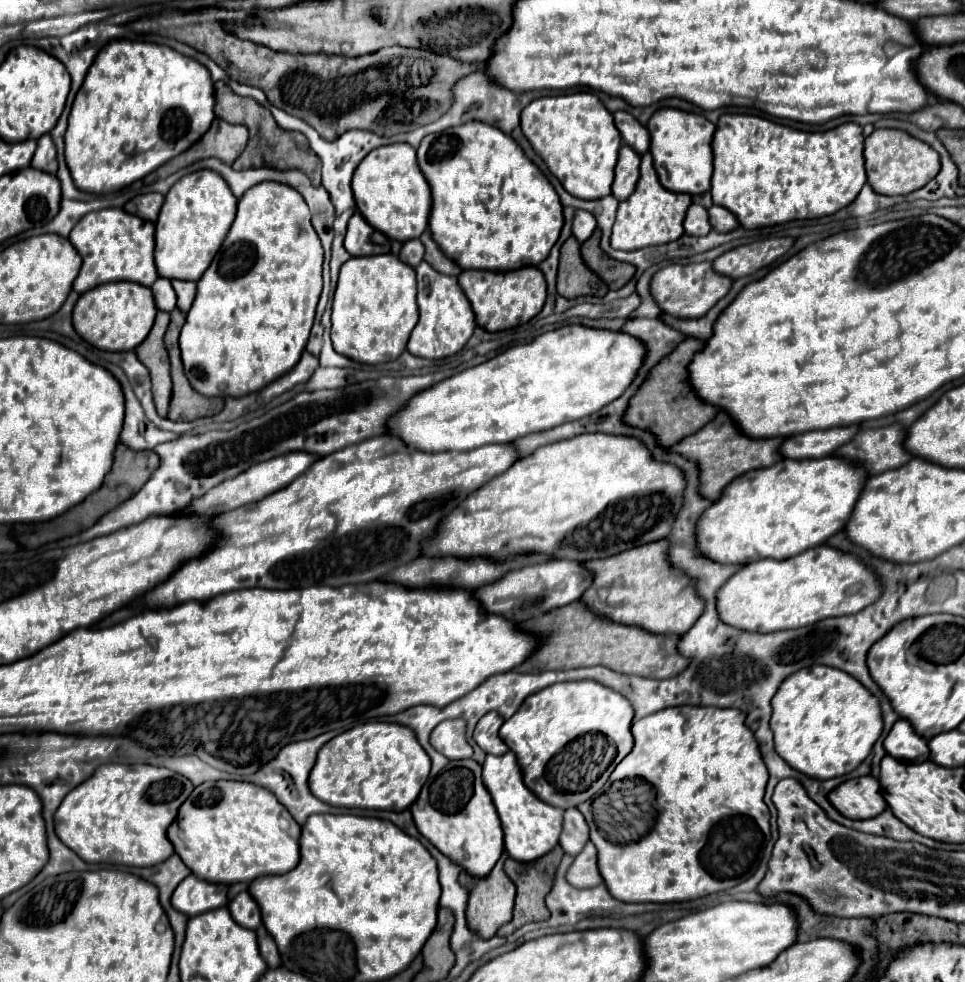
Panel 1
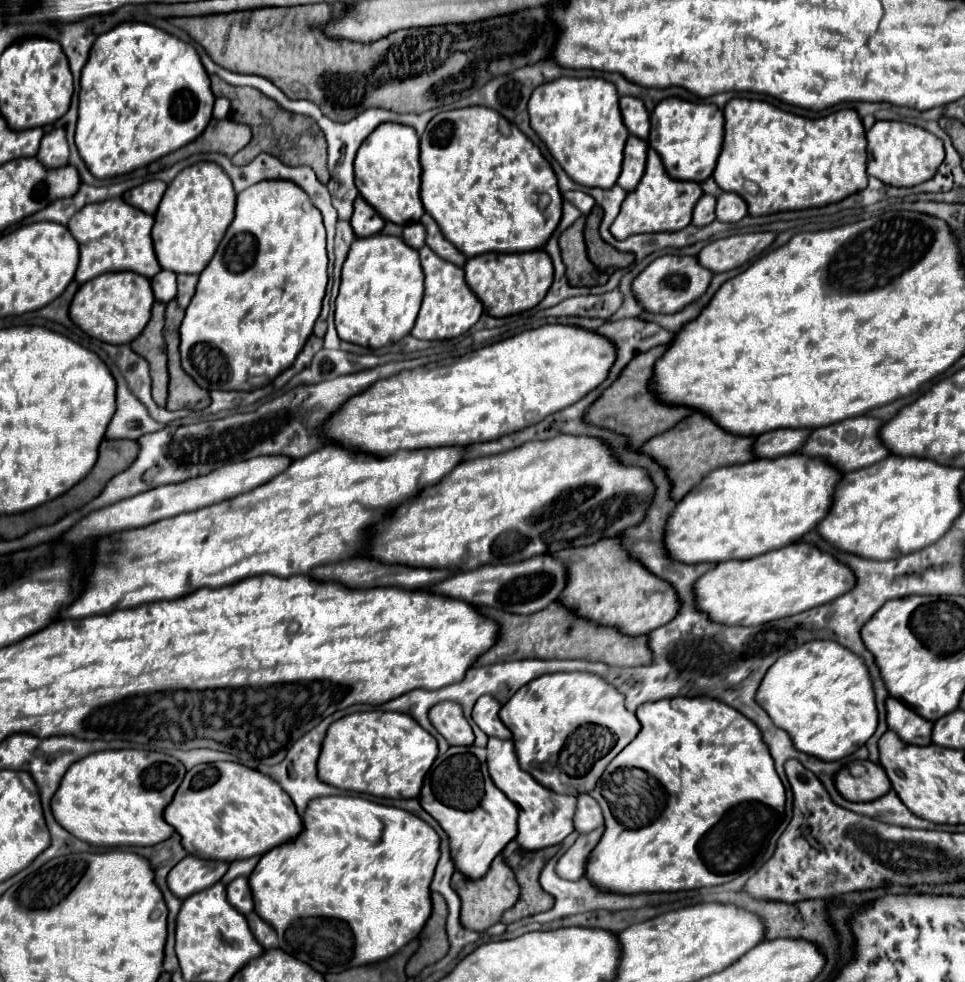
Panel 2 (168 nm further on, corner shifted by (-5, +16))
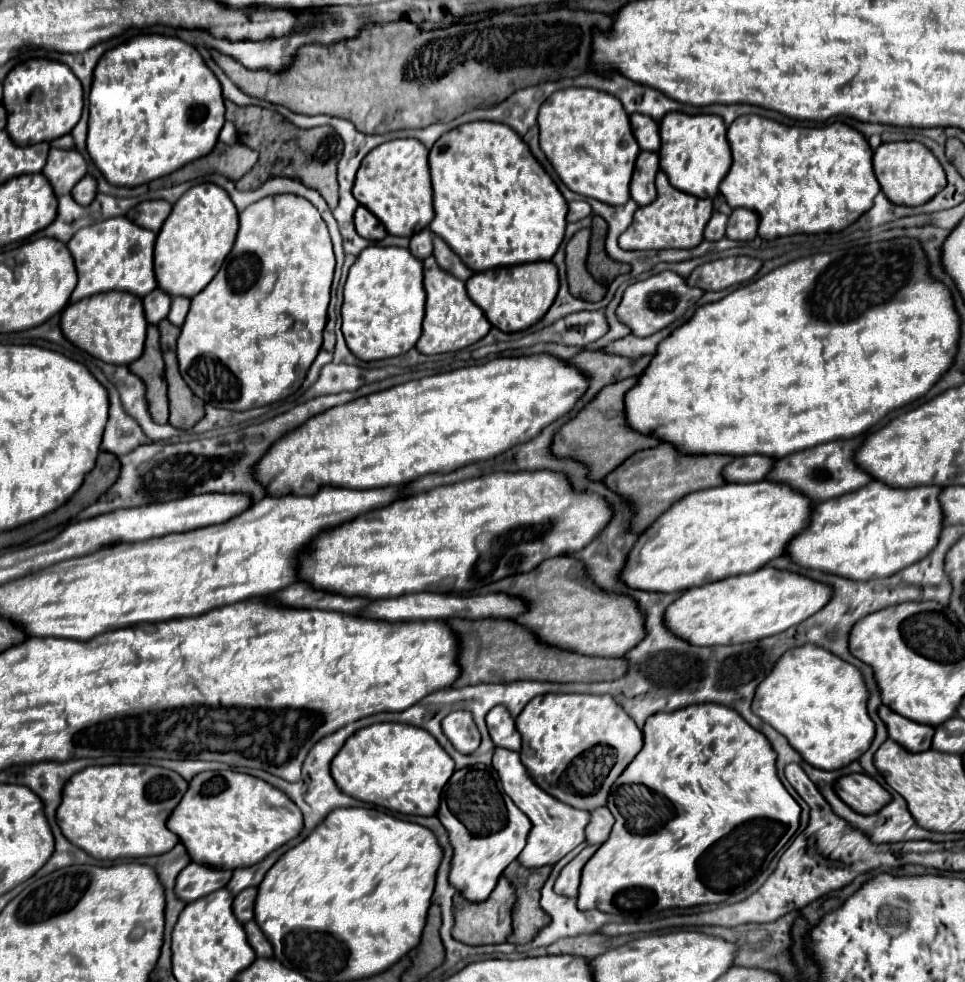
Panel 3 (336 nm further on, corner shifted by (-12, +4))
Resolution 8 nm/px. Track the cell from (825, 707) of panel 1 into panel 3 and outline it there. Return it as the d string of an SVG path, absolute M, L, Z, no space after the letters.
M804 644L798 648L790 648L786 654L782 654L782 658L774 664L774 670L764 678L764 682L758 684L752 708L764 722L774 726L782 736L786 736L790 746L800 752L808 764L820 770L840 770L850 762L858 760L872 744L874 722L868 716L866 702L868 688L858 668L846 664L842 658L816 644Z

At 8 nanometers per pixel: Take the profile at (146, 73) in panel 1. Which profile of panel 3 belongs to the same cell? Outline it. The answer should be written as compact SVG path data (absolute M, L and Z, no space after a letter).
M140 34L106 52L94 68L90 92L90 120L86 150L96 168L114 186L138 186L172 174L184 164L212 152L224 126L224 98L218 78L204 64L198 50L176 38Z

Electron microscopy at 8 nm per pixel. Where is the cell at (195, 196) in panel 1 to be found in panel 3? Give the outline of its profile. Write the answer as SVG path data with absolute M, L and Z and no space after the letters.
M198 184L190 188L172 208L170 216L166 218L166 224L158 232L156 246L154 246L154 274L156 274L156 284L160 290L164 290L168 296L184 296L192 298L196 296L220 270L224 258L230 254L232 244L236 240L238 232L238 210L234 208L234 202L222 188L216 184Z

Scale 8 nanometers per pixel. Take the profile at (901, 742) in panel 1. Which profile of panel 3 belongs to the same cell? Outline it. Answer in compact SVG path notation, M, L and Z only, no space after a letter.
M880 706L878 708L878 716L882 718L882 722L888 728L888 736L902 744L906 750L910 752L924 752L930 750L932 746L932 736L934 736L934 728L928 724L918 724L914 720L908 720L904 716L898 716L894 710L890 710L888 706Z

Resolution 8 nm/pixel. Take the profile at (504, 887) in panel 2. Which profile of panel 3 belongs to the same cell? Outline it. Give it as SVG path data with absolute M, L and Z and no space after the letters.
M504 876L498 880L498 886L494 888L494 892L490 894L490 898L486 902L474 904L474 902L468 902L466 898L462 898L460 894L456 894L454 896L454 928L452 928L454 940L458 940L462 944L470 944L470 946L506 942L508 934L512 932L510 912L512 912L514 900L516 900L514 888Z

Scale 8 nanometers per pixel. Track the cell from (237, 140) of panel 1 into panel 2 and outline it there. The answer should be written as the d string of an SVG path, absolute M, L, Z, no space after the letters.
M231 118L225 120L211 120L205 128L205 132L193 140L191 144L175 150L173 154L163 156L159 162L167 168L191 154L197 152L223 152L225 156L233 156L235 152L239 152L247 142L251 140L251 128L247 124L239 124Z

